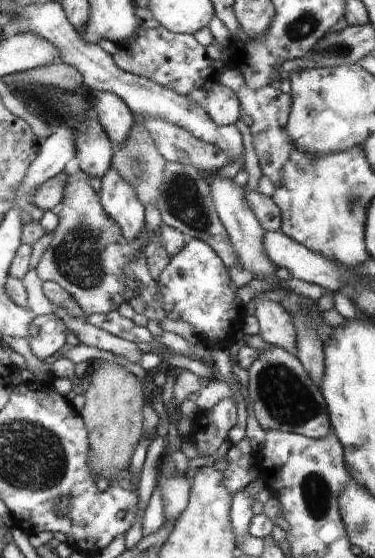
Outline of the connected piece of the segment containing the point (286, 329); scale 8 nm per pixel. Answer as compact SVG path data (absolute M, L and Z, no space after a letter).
M253 298L254 315L259 322L259 336L271 345L280 346L295 354L297 352L297 330L293 326L292 316L282 303Z

